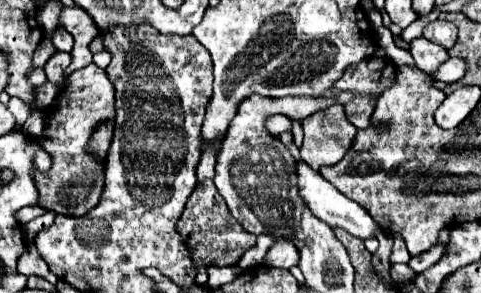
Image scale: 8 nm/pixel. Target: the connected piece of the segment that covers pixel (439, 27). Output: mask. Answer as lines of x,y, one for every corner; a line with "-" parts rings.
435,19
423,29
423,37
433,41
433,43
443,45
445,49
449,49
453,45
453,41
457,39
457,27
453,23
449,23
449,21

